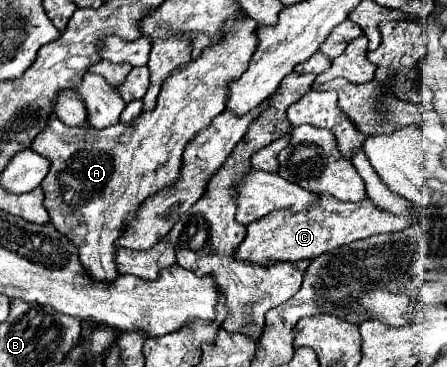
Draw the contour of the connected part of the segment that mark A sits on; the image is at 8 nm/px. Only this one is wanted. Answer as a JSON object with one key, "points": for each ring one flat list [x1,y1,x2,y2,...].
{"points":[[251,17,241,21,225,21,219,43,207,47,203,55,189,61,185,67,175,69,161,85,157,107,153,111,141,113,135,125,117,123,107,129,81,129,63,125,57,117,51,117,45,131,33,139,31,149,51,161,51,169,41,183,45,189,45,207,49,211,51,223,59,233,67,235,77,245,79,259,91,279,113,281,119,275,115,269,115,241,121,237,123,227,135,217,135,211,147,197,155,195,169,183,175,183,181,169,183,149,195,137,195,133,209,127,211,119,225,111,227,85,245,73,247,63,255,53,255,29,257,25]]}

